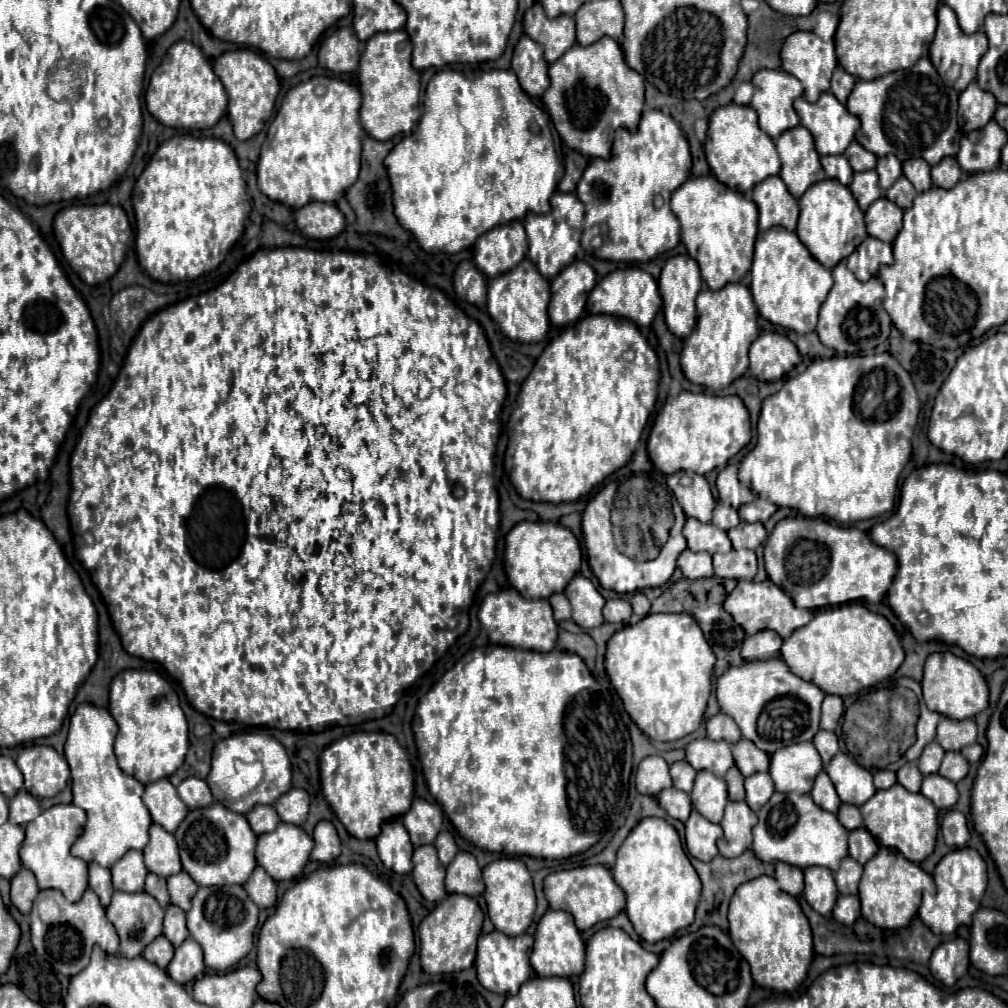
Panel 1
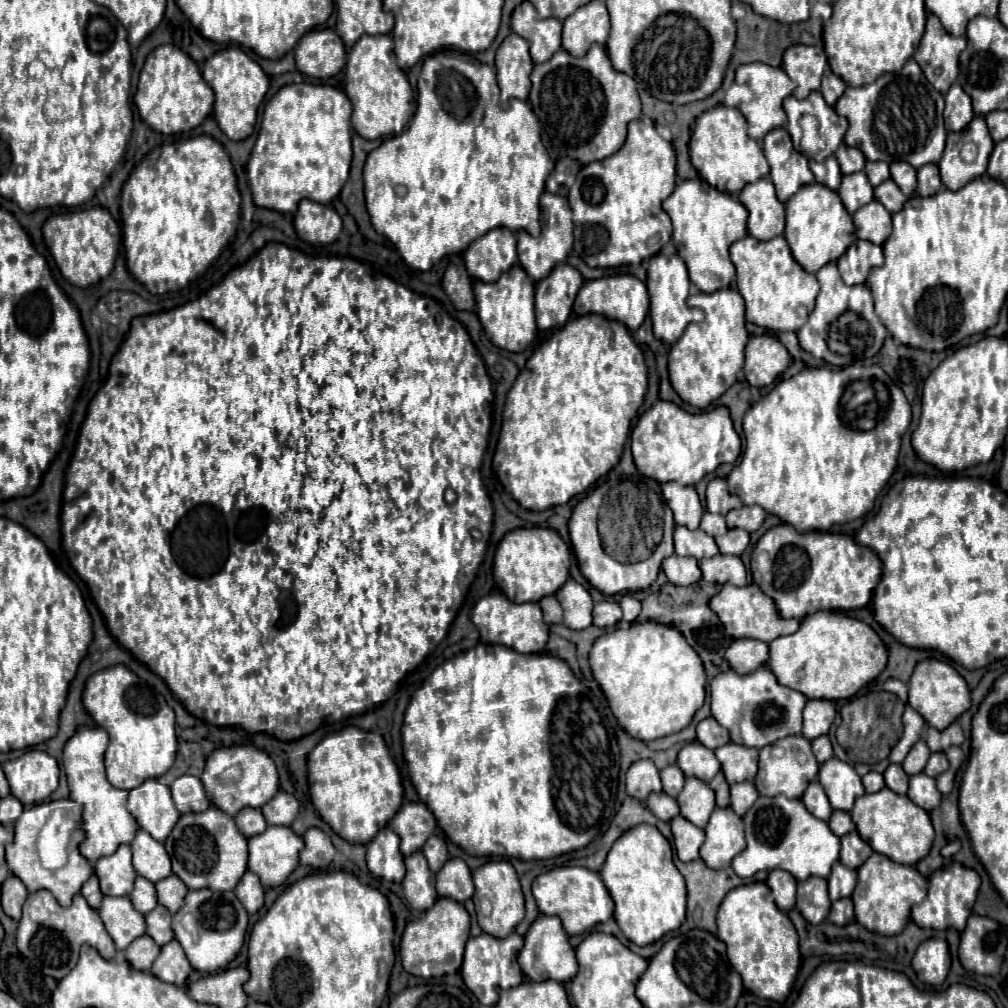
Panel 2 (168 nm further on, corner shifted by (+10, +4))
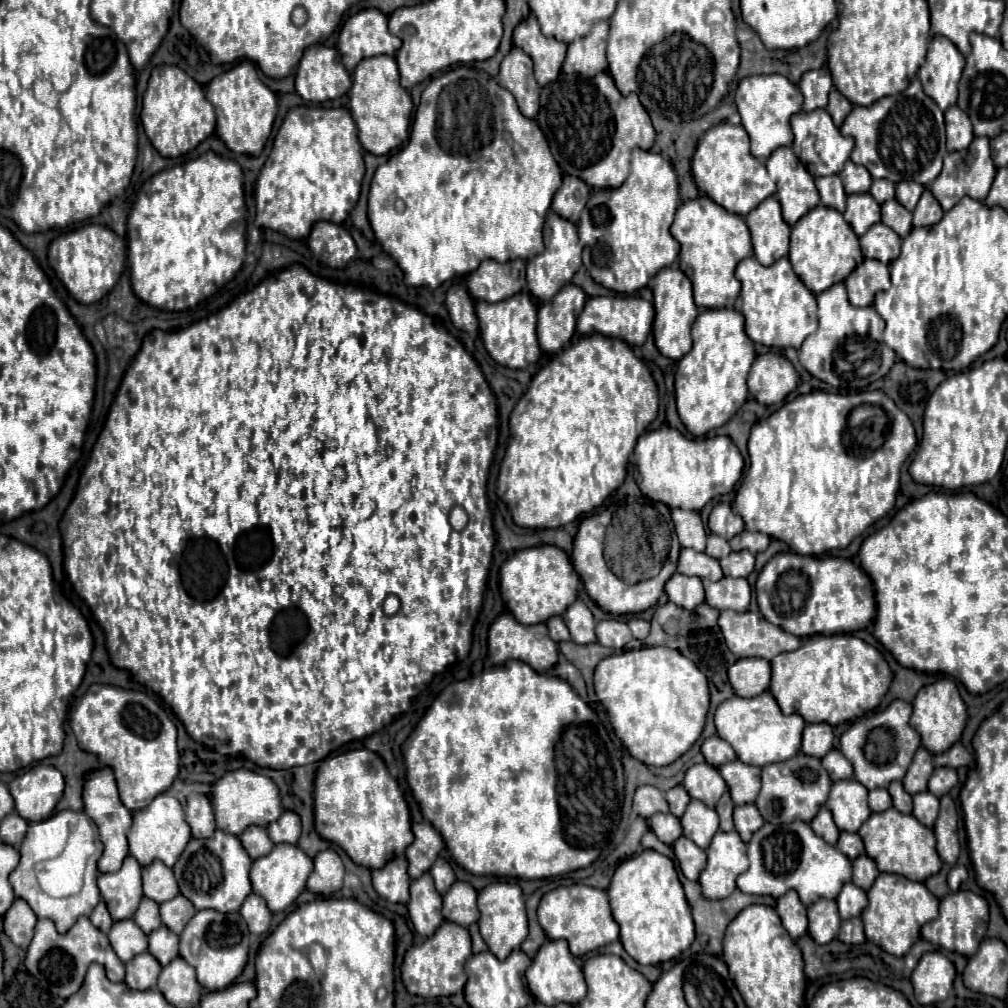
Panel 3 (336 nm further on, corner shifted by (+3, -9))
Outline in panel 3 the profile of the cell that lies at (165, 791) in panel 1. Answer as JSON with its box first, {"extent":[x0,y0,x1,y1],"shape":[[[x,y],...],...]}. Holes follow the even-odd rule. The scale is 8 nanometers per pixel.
{"extent":[128,794,192,868],"shape":[[[160,794],[146,808],[134,812],[134,824],[128,832],[128,846],[130,854],[140,862],[140,866],[150,866],[150,862],[160,860],[172,868],[174,862],[178,860],[178,854],[182,854],[190,838],[192,838],[190,826],[186,822],[180,802],[174,796]]]}

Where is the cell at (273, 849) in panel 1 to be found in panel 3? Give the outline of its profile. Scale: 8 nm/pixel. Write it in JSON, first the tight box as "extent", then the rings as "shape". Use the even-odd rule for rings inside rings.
{"extent":[250,844,312,912],"shape":[[[276,844],[268,856],[254,860],[250,870],[252,892],[262,894],[262,898],[266,898],[266,906],[270,906],[270,912],[282,912],[302,894],[312,868],[312,858],[308,858],[298,846]]]}

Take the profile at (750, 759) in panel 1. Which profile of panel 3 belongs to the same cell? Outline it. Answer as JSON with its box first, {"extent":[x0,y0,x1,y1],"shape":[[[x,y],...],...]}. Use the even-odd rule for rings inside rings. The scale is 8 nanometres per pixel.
{"extent":[720,760,760,806],"shape":[[[734,760],[720,768],[720,776],[728,784],[732,802],[736,806],[752,804],[754,798],[758,796],[758,786],[760,786],[760,768],[758,766],[750,766],[740,760]]]}

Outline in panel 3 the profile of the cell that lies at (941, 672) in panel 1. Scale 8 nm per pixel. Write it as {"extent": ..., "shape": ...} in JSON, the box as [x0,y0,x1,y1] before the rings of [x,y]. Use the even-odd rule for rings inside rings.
{"extent":[910,678,968,754],"shape":[[[942,678],[942,680],[936,680],[934,684],[924,686],[918,692],[918,696],[914,698],[912,708],[914,708],[914,712],[912,712],[912,718],[910,718],[910,726],[914,726],[914,730],[920,734],[922,746],[926,750],[930,750],[930,754],[942,754],[954,742],[960,740],[960,734],[964,730],[968,714],[966,714],[966,704],[962,702],[958,688],[952,680]]]}

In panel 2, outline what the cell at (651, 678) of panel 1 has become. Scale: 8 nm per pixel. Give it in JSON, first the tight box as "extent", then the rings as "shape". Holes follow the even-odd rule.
{"extent":[589,621,705,741],"shape":[[[645,621],[645,623],[633,623],[629,629],[615,629],[611,633],[601,635],[591,653],[589,663],[595,681],[601,685],[609,707],[621,727],[635,739],[641,741],[653,741],[671,733],[681,731],[687,727],[697,713],[697,709],[705,701],[705,669],[691,645],[687,645],[687,639],[679,629],[673,625],[663,625],[659,621]]]}

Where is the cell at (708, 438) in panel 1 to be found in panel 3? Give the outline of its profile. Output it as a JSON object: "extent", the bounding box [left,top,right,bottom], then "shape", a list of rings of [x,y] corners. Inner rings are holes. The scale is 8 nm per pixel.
{"extent":[634,424,744,512],"shape":[[[668,424],[638,438],[638,444],[634,448],[634,464],[642,476],[640,490],[644,496],[670,508],[694,512],[700,512],[714,496],[728,494],[742,478],[744,468],[742,454],[728,436],[700,440],[686,438]]]}

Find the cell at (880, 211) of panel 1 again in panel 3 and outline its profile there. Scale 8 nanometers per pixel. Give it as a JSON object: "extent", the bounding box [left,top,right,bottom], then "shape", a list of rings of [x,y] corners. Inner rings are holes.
{"extent":[860,224,902,264],"shape":[[[874,224],[864,236],[860,236],[860,246],[866,258],[880,260],[884,264],[894,262],[898,258],[902,238],[884,224]]]}

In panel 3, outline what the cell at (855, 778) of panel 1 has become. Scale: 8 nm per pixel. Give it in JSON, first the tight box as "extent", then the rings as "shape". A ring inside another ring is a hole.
{"extent":[826,780,872,832],"shape":[[[858,780],[834,782],[826,808],[832,812],[838,830],[846,832],[858,832],[858,826],[872,814],[868,808],[868,790]]]}

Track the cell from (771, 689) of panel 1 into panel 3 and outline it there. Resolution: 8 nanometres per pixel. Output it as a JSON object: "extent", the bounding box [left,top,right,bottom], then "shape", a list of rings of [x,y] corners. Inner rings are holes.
{"extent":[714,690,806,768],"shape":[[[768,690],[754,698],[732,696],[724,700],[716,708],[714,722],[716,722],[718,736],[732,744],[738,760],[742,760],[744,764],[760,766],[760,768],[772,762],[784,762],[792,758],[794,754],[798,754],[800,742],[802,742],[802,730],[806,726],[798,714],[784,716],[778,708],[778,702]]]}

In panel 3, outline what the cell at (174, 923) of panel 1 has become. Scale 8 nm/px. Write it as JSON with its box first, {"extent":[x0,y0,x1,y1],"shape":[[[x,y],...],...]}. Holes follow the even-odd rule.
{"extent":[148,926,178,966],"shape":[[[160,926],[148,936],[148,952],[166,966],[170,960],[178,956],[178,936],[170,932],[166,926]]]}

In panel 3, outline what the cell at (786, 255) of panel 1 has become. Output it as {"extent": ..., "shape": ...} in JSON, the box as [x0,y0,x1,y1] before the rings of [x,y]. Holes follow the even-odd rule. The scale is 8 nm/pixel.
{"extent":[736,256,816,350],"shape":[[[750,256],[738,264],[736,278],[742,282],[742,314],[746,318],[746,334],[750,334],[752,342],[780,350],[800,348],[804,338],[816,332],[816,296],[794,274],[788,258],[780,258],[772,266],[762,266]]]}

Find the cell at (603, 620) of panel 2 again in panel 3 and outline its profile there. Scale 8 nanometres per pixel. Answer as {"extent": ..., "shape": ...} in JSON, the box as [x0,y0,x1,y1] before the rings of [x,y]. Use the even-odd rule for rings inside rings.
{"extent":[596,620,632,650],"shape":[[[602,620],[596,624],[596,638],[602,646],[620,650],[626,646],[626,642],[632,640],[632,634],[630,634],[630,628],[626,622]]]}

